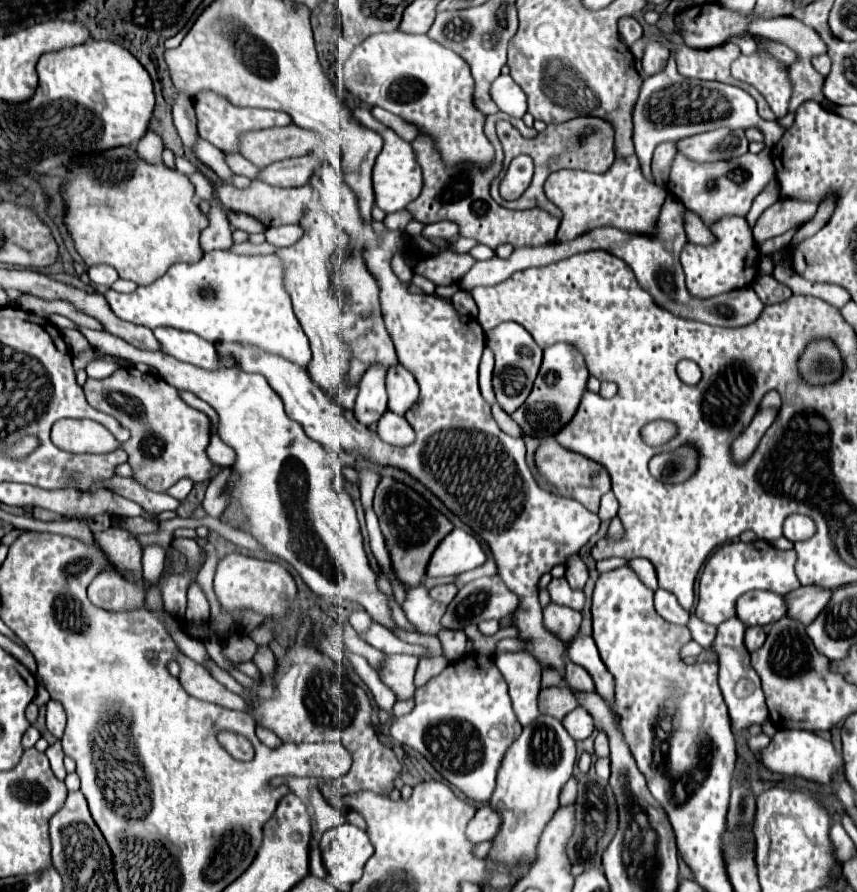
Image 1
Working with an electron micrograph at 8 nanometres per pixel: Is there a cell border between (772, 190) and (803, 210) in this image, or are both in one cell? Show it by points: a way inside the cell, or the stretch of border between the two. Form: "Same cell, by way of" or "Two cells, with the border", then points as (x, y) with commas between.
Two cells, with the border (754, 229), (758, 217), (763, 215), (763, 212), (768, 207), (774, 205), (778, 199), (781, 199)

